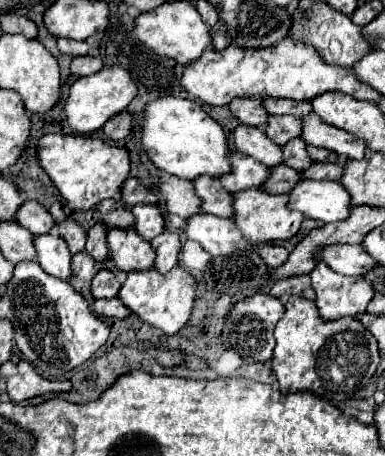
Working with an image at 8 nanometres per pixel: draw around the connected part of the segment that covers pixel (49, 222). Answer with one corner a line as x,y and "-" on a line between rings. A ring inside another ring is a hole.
26,200
18,212
16,212
16,220
20,226
24,226
26,230
30,230
34,236
38,234
46,234
52,230
54,220
52,216
46,212
46,208
42,204
38,204
36,200

